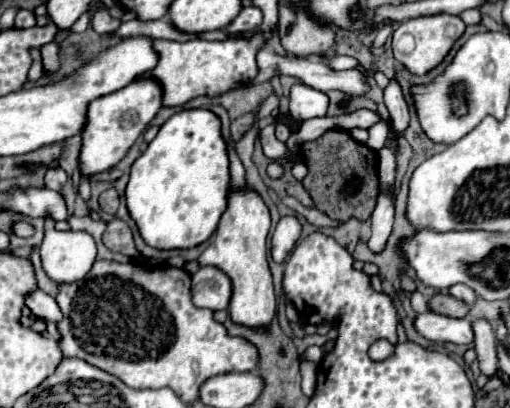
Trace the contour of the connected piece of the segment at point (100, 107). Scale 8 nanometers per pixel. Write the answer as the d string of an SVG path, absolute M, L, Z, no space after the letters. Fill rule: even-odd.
M141 78L125 86L125 90L117 90L113 94L107 94L105 98L93 100L89 104L89 126L85 126L85 134L81 134L81 172L85 176L91 176L103 170L111 170L117 162L121 162L121 158L125 158L139 134L145 132L147 124L163 106L161 100L163 90L155 78Z

